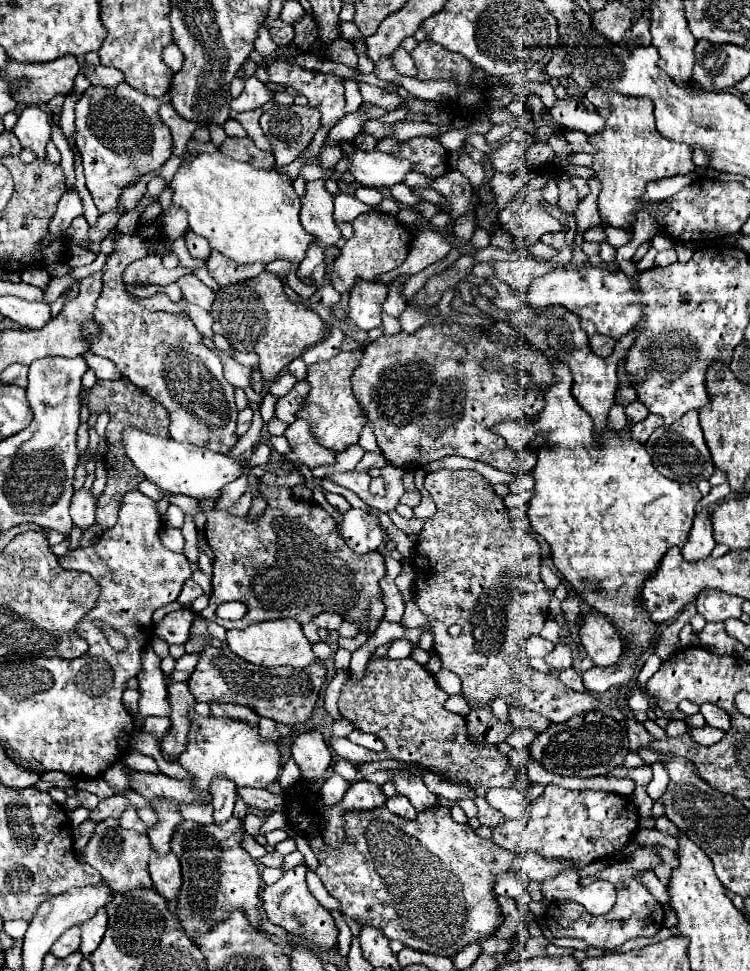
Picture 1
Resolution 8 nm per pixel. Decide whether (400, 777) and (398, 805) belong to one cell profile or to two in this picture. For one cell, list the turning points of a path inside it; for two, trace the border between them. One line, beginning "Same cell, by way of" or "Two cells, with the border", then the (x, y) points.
Two cells, with the border (397, 794), (403, 795), (405, 798), (408, 798), (409, 802), (411, 802), (411, 804), (413, 804), (413, 806), (416, 809), (418, 809), (420, 813)

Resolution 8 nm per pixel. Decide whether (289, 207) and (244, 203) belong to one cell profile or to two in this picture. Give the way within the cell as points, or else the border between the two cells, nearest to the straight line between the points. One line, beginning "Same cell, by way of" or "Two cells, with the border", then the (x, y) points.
Same cell, by way of (284, 217)

